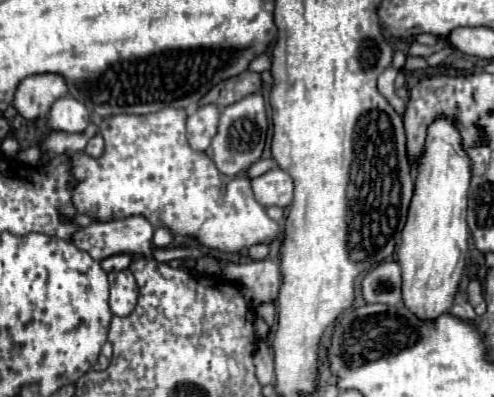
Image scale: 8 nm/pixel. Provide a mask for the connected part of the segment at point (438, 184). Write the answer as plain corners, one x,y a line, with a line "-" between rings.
443,115
427,127
425,151
417,159
415,191
397,249
403,271
403,303
419,319
435,319
447,313
459,289
469,245
469,227
465,221
469,183
471,159
461,147
455,121

